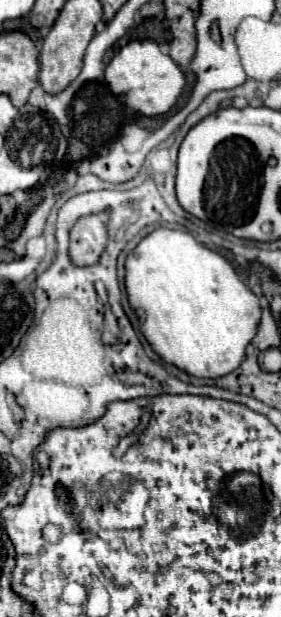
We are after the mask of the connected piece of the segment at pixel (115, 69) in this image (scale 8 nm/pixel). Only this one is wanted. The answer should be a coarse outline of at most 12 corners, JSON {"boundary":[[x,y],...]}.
{"boundary":[[152,40],[106,66],[112,94],[144,116],[166,114],[184,74]]}

